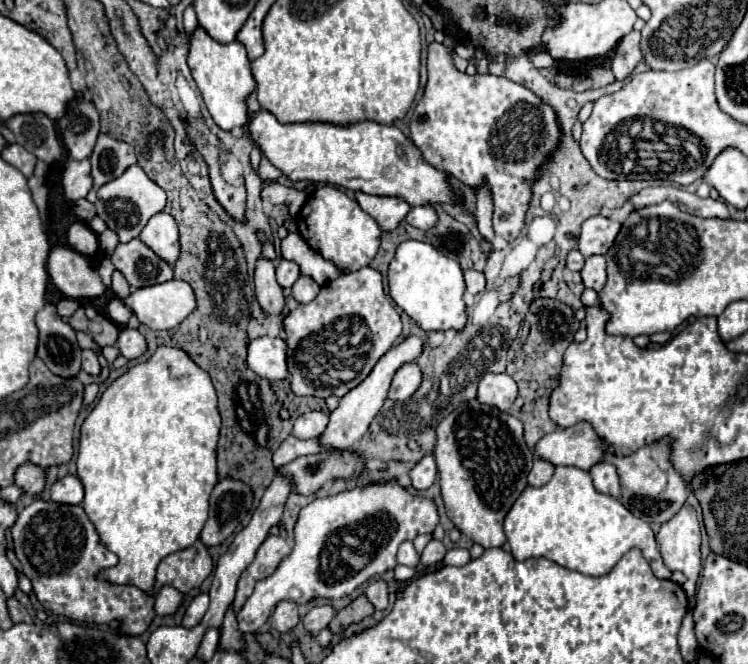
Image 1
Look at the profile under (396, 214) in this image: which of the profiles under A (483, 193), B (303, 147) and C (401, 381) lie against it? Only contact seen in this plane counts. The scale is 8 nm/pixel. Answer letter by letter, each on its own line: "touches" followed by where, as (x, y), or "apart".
A: apart
B: touches (385, 195)
C: apart

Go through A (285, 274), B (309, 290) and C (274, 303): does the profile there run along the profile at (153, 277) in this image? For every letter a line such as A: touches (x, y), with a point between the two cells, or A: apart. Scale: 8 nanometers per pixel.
A: apart
B: apart
C: apart

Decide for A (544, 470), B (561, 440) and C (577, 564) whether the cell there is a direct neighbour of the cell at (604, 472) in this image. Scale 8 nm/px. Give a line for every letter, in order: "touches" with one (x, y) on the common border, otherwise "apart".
A: apart
B: touches (595, 463)
C: touches (600, 491)

